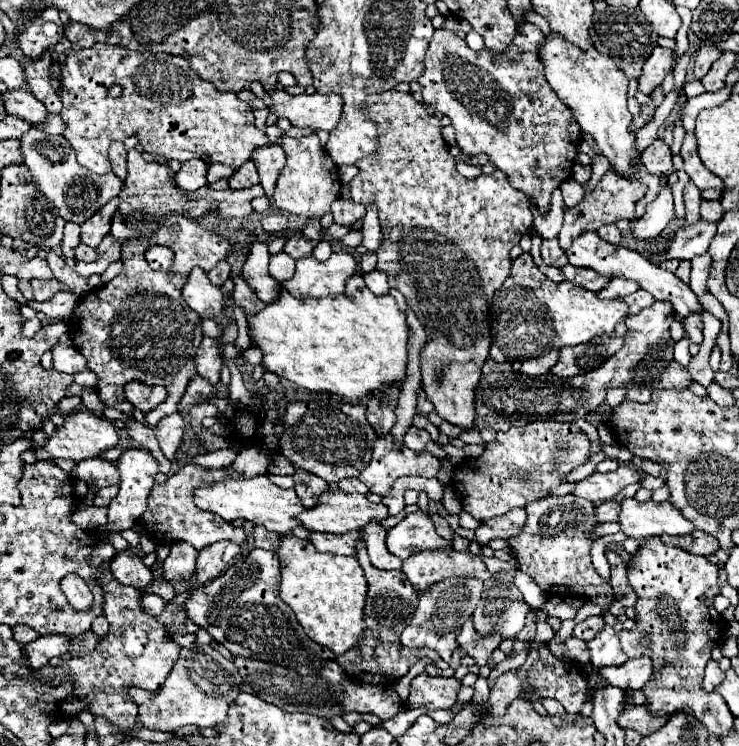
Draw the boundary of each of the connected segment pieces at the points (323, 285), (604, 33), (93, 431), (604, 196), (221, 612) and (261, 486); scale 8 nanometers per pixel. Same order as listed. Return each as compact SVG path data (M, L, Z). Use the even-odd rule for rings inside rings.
M332 253L326 263L304 257L296 263L296 275L282 285L296 297L324 297L342 293L346 281L356 273L356 257L352 253Z
M608 7L602 13L596 11L594 19L592 19L590 39L592 39L592 45L600 53L608 53L616 61L616 65L626 73L628 79L638 79L642 75L644 61L650 57L650 53L658 45L656 43L658 35L648 25L646 17L640 13L638 7L636 9L612 9L612 7Z
M82 409L64 417L62 427L48 437L44 451L50 459L64 457L80 463L82 459L98 457L102 451L114 447L118 439L118 431L112 421Z
M608 171L598 181L598 185L590 193L586 193L584 201L580 201L576 207L564 207L564 225L558 233L560 247L566 249L572 243L572 237L576 237L576 233L596 231L600 225L614 223L618 219L636 219L634 217L636 201L640 201L646 195L646 191L648 191L648 187L642 185L640 181L626 181L620 175L616 175L614 171Z
M252 549L248 555L240 557L238 563L234 563L226 573L222 573L212 583L200 585L200 587L188 587L188 599L186 599L186 615L202 629L208 629L208 633L224 645L232 655L252 657L260 661L280 663L288 667L298 667L302 675L320 675L328 681L340 681L344 677L344 671L336 663L336 655L320 645L316 645L300 627L296 621L292 609L280 599L278 595L278 583L280 583L280 567L278 567L278 555L274 551L262 551Z
M228 469L228 477L224 481L196 487L194 503L198 509L220 515L228 523L234 519L246 519L254 525L264 525L268 531L278 533L278 535L290 535L290 529L300 525L296 521L296 515L304 511L294 489L276 487L266 479L266 475L246 479L246 477L240 477L240 473L236 473L232 469Z

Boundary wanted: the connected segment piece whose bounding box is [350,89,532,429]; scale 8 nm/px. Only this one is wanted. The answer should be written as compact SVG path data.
M396 89L368 95L366 97L368 117L376 123L378 145L374 155L360 159L356 167L358 175L350 181L352 201L364 203L366 207L376 205L382 245L376 251L378 271L388 275L392 289L398 289L410 309L424 323L428 341L420 351L422 365L422 387L428 399L434 403L438 415L462 429L474 425L476 411L472 409L474 389L482 375L482 363L490 351L490 305L494 291L510 275L508 251L518 245L520 231L532 227L532 211L524 193L512 189L504 173L494 171L492 175L480 175L468 181L458 175L456 161L448 153L448 145L442 139L440 119L430 115L412 93L400 93Z

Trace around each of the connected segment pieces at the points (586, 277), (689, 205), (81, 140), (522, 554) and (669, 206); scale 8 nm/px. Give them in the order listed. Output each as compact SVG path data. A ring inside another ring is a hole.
M566 265L562 271L564 271L568 281L572 281L576 285L584 285L590 291L600 291L610 283L610 277L604 277L592 269L580 269L574 265Z
M692 181L684 187L684 201L686 201L686 223L696 223L700 219L698 207L700 207L700 191Z
M96 43L90 49L80 49L68 53L64 65L60 67L62 87L62 119L66 123L64 137L76 151L78 163L88 167L90 171L104 175L110 171L108 147L114 141L124 141L126 137L136 137L146 153L160 155L164 159L176 159L180 163L190 159L202 159L206 163L222 163L232 169L240 169L246 161L252 159L252 153L260 147L270 145L266 133L254 127L252 109L236 97L236 93L220 93L212 83L196 77L192 73L188 61L168 55L168 53L152 53L152 51L130 51L120 45ZM112 85L122 87L120 97L110 97L108 89Z
M576 495L538 499L526 505L526 523L516 537L508 539L508 545L516 555L518 569L528 573L542 591L558 597L580 597L598 603L608 613L614 601L612 587L596 573L590 561L590 533L598 525L592 509L594 505L590 501Z
M670 187L662 189L660 195L646 207L646 213L632 225L632 237L636 241L650 241L658 237L668 221L674 217L674 203Z

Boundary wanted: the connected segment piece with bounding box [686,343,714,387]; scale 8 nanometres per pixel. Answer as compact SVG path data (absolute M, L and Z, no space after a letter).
M702 343L702 345L700 345L700 353L698 353L694 359L690 359L690 363L688 363L688 367L686 367L686 371L690 373L690 377L692 377L696 383L704 385L704 387L708 387L708 385L712 383L712 379L714 379L714 373L712 373L710 363L708 363L710 353L712 353L712 347L710 347L708 343Z

